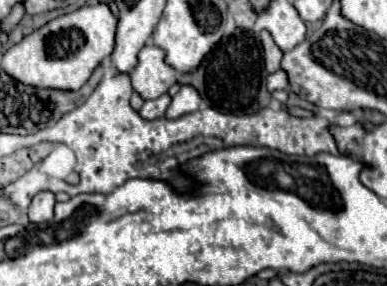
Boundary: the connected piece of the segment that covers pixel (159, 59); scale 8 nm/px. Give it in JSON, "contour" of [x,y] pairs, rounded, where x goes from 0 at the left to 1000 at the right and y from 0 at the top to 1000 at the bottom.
{"contour":[[[380,154],[354,196],[354,231],[339,252],[344,315],[364,329],[370,350],[411,343],[457,287],[457,252],[432,231],[416,168]]]}

